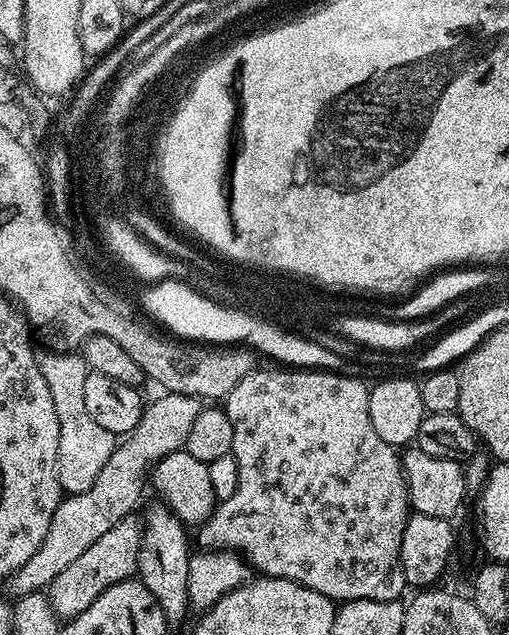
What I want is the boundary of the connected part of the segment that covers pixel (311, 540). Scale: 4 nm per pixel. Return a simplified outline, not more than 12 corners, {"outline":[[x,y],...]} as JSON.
{"outline":[[343,372],[230,391],[234,495],[199,548],[397,600],[397,446]]}

